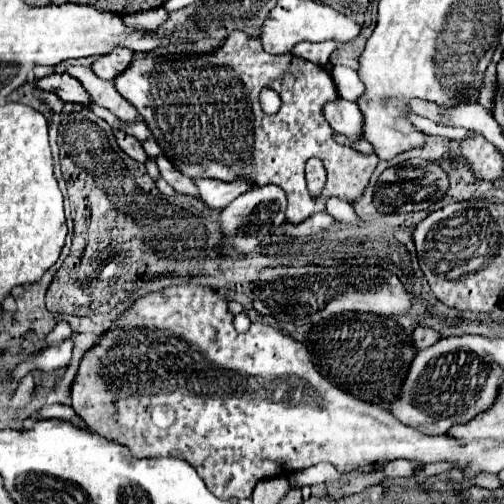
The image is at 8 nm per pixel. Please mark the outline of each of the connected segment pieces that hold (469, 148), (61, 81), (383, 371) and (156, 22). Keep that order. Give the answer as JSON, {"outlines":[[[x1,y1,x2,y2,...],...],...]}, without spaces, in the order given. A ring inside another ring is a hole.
{"outlines":[[[473,135,461,143,461,153,479,179,493,181,503,175,503,157,499,149,483,135]],[[53,73,53,75,47,75,43,79,37,81,37,87,39,89,45,89,45,91,53,91,57,93,63,101,71,101,71,103,81,103,81,105,89,105,91,103,91,97,87,95,87,91,83,89,83,85,67,75,67,73]],[[341,313,319,323,307,335,307,349,323,377,327,377,331,383,335,383,347,393,363,401,383,403,383,407,389,407,391,401,397,397,403,385,403,379,407,375,407,369,417,355,417,349,411,345,411,337,395,321,381,319,381,315,375,315,375,313]],[[163,6,132,15,123,16,124,23,136,29,156,31,169,17]]]}

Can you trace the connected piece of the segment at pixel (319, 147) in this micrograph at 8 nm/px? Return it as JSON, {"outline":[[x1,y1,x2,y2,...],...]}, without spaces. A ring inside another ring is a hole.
{"outline":[[233,31,225,45,209,55,135,55,133,63,115,77,117,91,137,107,143,121,149,125,155,141,159,143,165,157,175,163,175,167,193,177,209,177,219,181,233,181,235,177,247,173,255,179,255,185,279,185,289,199,287,219,299,223,317,211,325,211,325,201,329,195,335,195,343,201,355,203,365,191,371,173,377,167,375,155,357,153,351,147,339,145,333,139,333,129,323,117,323,105,337,99,337,87,331,75,311,61,305,61,295,55,269,55,261,47,261,39,247,39,245,33],[265,87,271,87,281,97,281,109,275,115,267,115,261,109,259,95],[317,157,323,161,327,171,327,183,319,197,311,197,305,183,305,163,307,159]]}

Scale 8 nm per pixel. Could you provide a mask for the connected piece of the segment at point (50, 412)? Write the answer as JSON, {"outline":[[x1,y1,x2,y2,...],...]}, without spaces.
{"outline":[[43,405,37,413,35,413,35,419,47,419,47,417,55,417,55,419,65,419,65,421,71,421,75,423,77,427,81,429,87,429,85,423,81,423,81,419,75,415,75,411,67,405]]}

